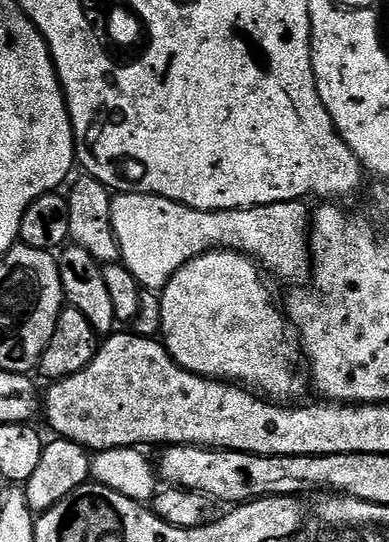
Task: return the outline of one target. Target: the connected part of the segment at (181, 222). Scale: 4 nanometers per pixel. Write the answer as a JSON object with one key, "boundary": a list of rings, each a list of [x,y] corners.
{"boundary":[[[123,192],[115,195],[111,202],[111,226],[118,240],[121,263],[138,279],[146,290],[161,290],[192,258],[215,250],[233,250],[253,258],[267,273],[275,272],[282,280],[302,280],[311,275],[310,238],[308,216],[302,213],[303,205],[298,202],[288,204],[265,204],[255,208],[236,210],[196,210],[175,200],[139,192]]]}

